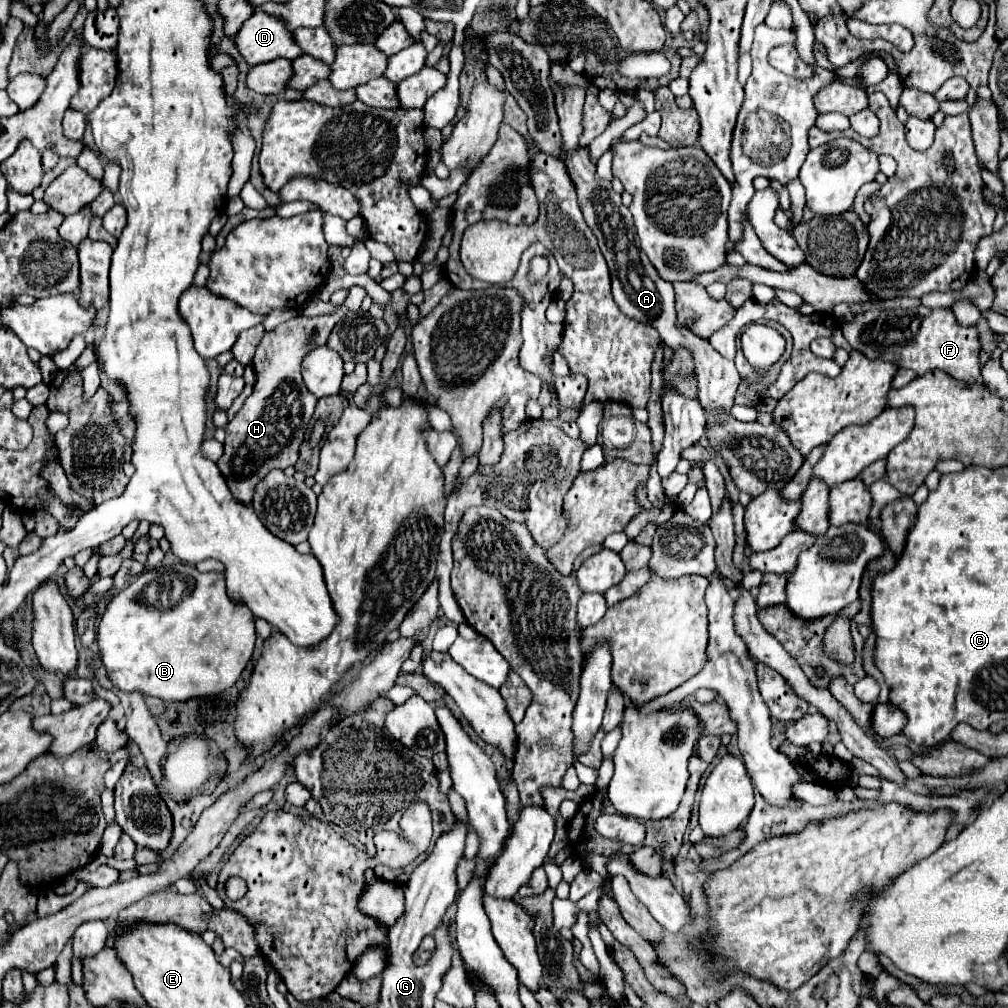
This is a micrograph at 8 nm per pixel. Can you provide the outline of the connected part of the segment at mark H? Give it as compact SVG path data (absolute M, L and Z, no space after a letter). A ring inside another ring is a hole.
M338 309L334 315L298 315L278 325L274 331L264 333L252 361L256 373L254 391L246 399L240 413L226 425L224 455L218 461L220 471L228 477L226 483L230 491L244 503L252 503L254 487L268 471L286 469L298 461L298 447L316 407L316 397L306 393L306 385L300 375L302 359L312 349L326 345L338 317L344 317L344 313L346 309Z

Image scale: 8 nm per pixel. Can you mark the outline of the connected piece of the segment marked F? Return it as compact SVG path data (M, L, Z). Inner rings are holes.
M924 305L916 309L870 309L862 315L856 315L852 321L842 323L842 333L854 351L860 351L868 359L884 359L894 361L902 369L912 369L916 375L924 375L928 371L944 371L956 381L976 383L980 379L980 341L976 327L958 325L954 313L950 309L928 309Z

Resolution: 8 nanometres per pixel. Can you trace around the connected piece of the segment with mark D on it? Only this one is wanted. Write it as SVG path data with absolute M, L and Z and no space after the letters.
M254 11L234 37L234 45L248 65L266 63L278 57L294 59L302 55L302 49L290 41L290 33L276 17Z

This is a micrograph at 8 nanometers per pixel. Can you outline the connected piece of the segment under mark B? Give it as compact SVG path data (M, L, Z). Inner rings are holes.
M186 563L144 571L132 585L112 595L98 625L100 659L112 685L126 693L142 693L168 703L184 703L232 687L252 657L254 641L254 615L226 597L224 575L200 573ZM152 581L158 581L158 605L148 605L144 599L144 589Z

